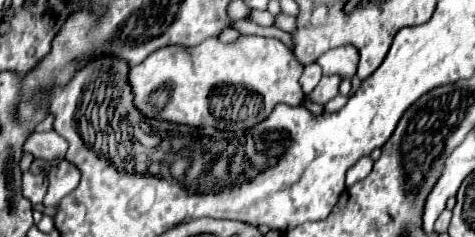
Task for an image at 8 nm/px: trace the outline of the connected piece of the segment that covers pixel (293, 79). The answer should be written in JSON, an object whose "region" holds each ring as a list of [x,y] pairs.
{"region":[[[239,36],[233,44],[223,44],[221,40],[205,40],[193,48],[165,46],[153,52],[145,62],[131,68],[129,84],[133,86],[135,106],[147,118],[169,120],[187,126],[213,126],[219,130],[247,130],[263,122],[277,104],[299,106],[303,102],[305,94],[299,86],[301,74],[303,64],[281,40],[263,36]]]}

